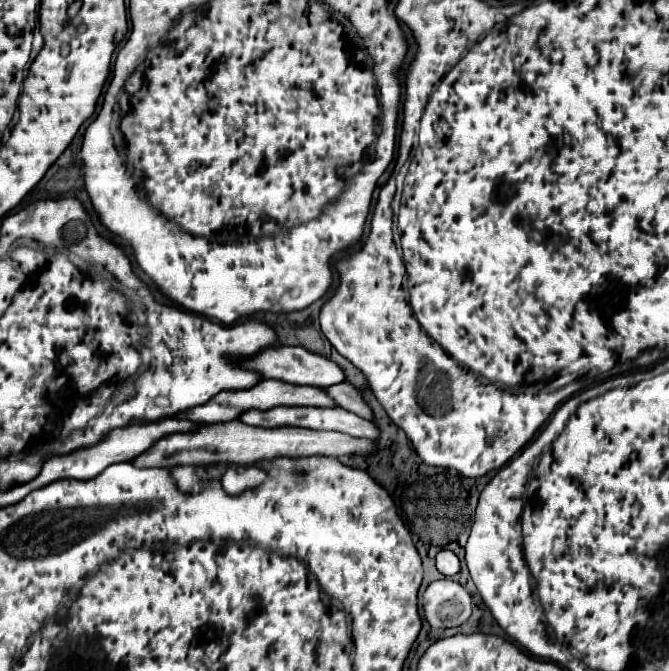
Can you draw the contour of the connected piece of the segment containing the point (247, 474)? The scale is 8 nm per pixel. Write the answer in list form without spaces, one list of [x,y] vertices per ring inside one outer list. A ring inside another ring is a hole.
[[[228,466],[228,470],[222,476],[224,490],[228,494],[240,494],[246,488],[254,488],[264,480],[264,472],[260,468],[238,468],[238,466]]]

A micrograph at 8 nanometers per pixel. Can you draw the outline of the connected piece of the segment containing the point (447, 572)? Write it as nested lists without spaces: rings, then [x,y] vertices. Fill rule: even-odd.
[[[442,550],[436,556],[436,568],[438,568],[440,574],[450,578],[450,576],[456,576],[460,572],[460,560],[458,560],[458,556],[454,552]]]

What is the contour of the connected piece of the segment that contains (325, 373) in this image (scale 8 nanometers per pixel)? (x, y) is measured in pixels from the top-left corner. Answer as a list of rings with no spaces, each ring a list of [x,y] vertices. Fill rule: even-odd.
[[[276,346],[276,348],[268,348],[268,350],[262,350],[260,354],[254,356],[254,360],[246,360],[248,362],[248,368],[252,370],[258,370],[264,378],[274,378],[274,380],[282,380],[282,382],[288,382],[288,384],[308,384],[308,386],[316,386],[316,388],[330,388],[334,384],[340,384],[344,382],[344,372],[342,368],[320,356],[320,354],[314,354],[314,352],[308,352],[300,346]]]

